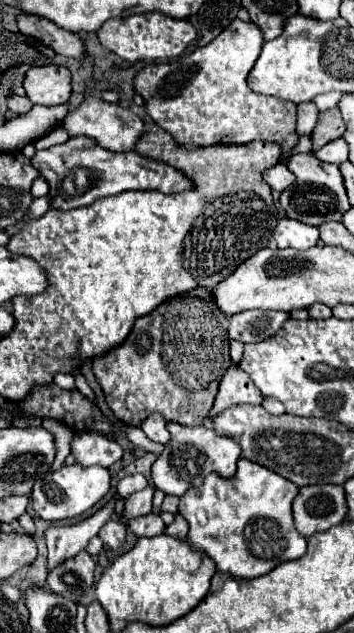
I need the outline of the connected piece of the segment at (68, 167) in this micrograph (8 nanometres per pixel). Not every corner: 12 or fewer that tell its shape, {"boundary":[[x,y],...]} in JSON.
{"boundary":[[90,137],[36,151],[52,207],[192,189],[182,171]]}

